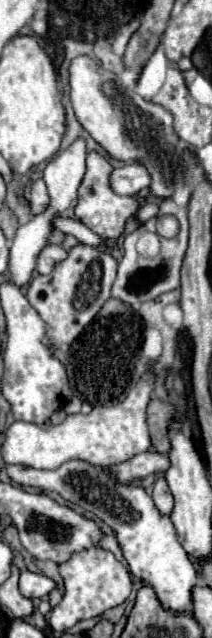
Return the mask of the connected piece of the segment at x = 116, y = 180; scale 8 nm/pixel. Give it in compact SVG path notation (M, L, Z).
M130 164L130 166L122 166L122 168L114 168L112 176L110 176L112 188L118 194L138 194L140 190L150 186L150 174L146 170L144 164Z

